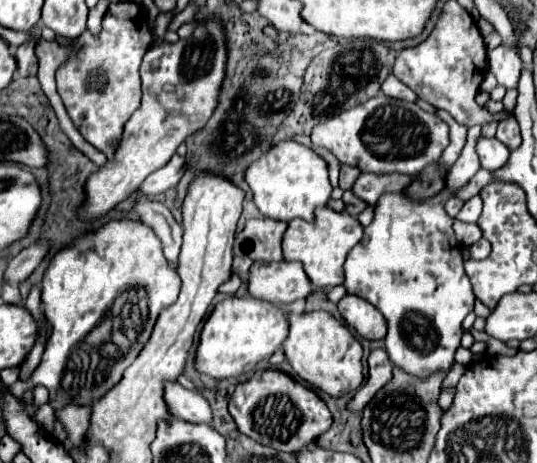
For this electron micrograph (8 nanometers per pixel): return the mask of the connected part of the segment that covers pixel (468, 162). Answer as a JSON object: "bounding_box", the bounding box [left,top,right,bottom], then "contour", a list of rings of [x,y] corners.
{"bounding_box":[447,127,481,189],"contour":[[[471,127],[467,133],[467,143],[455,161],[455,165],[447,173],[447,187],[461,189],[463,185],[469,183],[469,179],[481,169],[479,157],[475,157],[475,139],[479,139],[481,127]]]}

